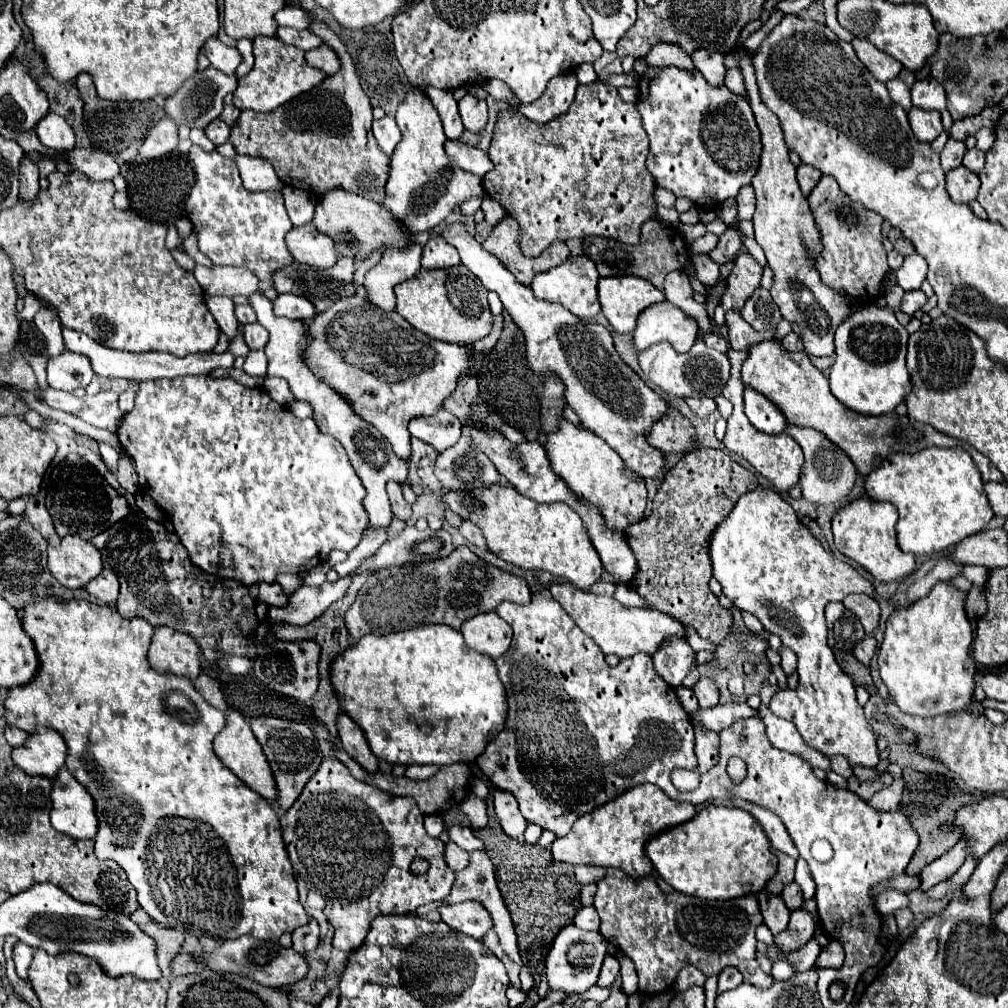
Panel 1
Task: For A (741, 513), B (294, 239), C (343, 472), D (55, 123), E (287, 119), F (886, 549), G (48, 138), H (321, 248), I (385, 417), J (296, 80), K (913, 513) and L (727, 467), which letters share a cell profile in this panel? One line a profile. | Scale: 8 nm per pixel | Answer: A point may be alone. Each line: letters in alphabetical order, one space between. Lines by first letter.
A
B H
C
D G
E
F
I
J
K
L

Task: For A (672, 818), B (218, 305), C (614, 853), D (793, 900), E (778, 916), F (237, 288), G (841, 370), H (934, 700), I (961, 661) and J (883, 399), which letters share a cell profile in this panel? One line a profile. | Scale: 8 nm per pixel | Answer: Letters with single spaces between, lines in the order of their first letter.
A C
B
D
E
F
G J
H I

